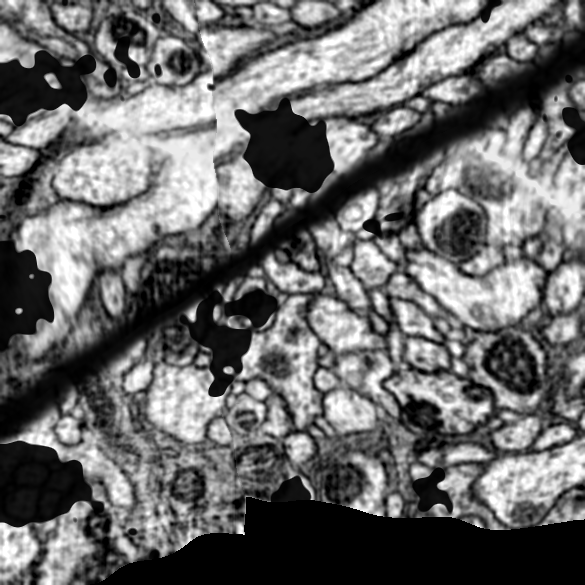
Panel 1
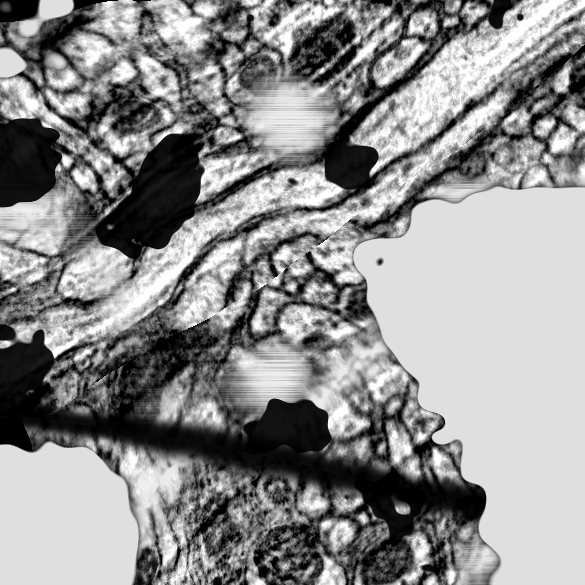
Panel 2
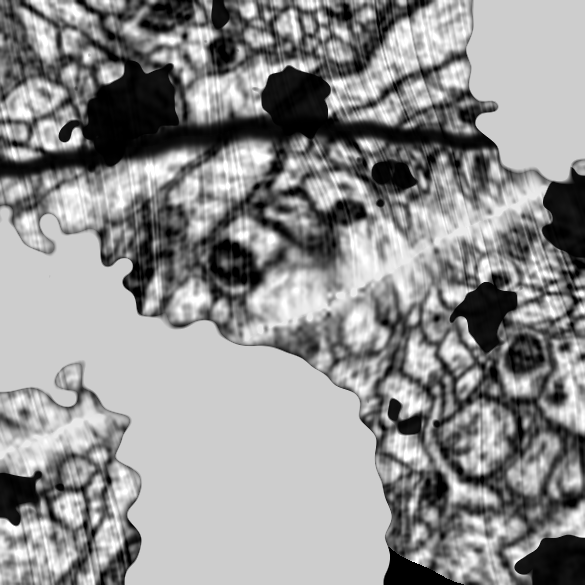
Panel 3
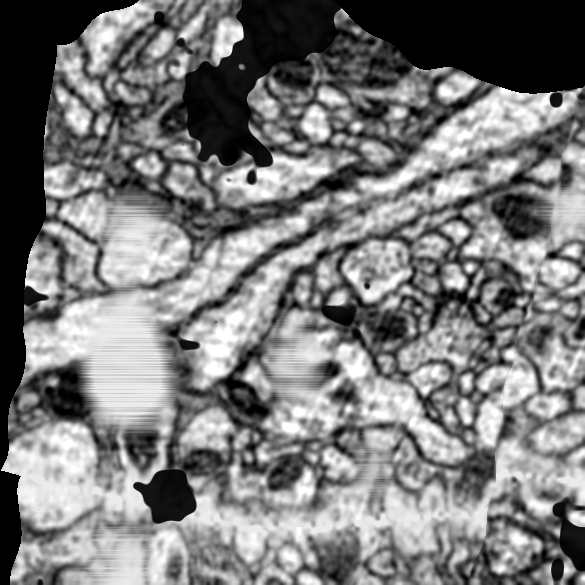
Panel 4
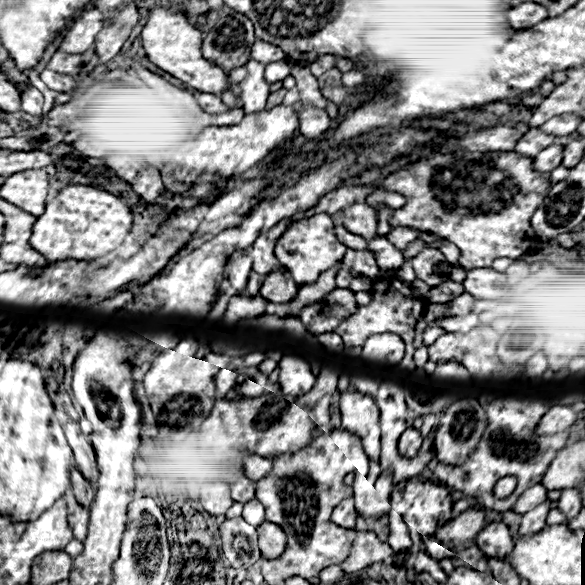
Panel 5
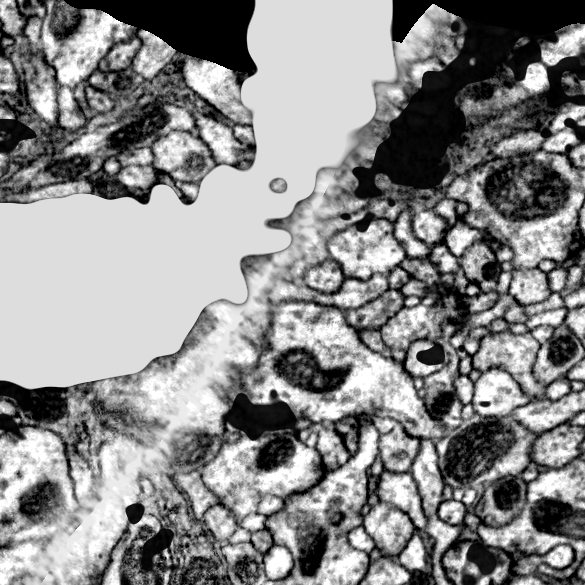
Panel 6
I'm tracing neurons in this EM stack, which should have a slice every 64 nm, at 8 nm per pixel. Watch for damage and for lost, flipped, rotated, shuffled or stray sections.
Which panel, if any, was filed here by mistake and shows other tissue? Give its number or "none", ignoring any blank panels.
none

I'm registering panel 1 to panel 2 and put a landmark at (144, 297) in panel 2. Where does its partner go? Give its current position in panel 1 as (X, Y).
(168, 214)

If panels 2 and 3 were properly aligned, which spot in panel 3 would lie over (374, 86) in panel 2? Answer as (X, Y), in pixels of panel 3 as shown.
(392, 1)

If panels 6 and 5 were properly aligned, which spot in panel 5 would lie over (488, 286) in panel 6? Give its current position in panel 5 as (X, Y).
(438, 281)

